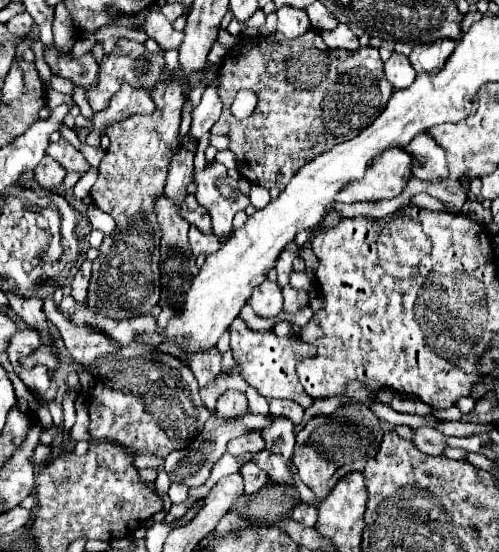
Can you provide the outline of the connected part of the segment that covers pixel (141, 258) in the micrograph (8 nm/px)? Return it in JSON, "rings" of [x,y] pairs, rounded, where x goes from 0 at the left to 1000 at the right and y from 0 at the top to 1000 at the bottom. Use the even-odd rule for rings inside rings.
{"rings":[[[343,132],[343,139],[347,139],[347,150],[315,150],[303,168],[315,190],[315,201],[307,208],[267,208],[214,234],[214,248],[222,248],[222,263],[210,284],[202,288],[198,321],[178,350],[186,371],[218,386],[234,404],[230,418],[214,429],[214,440],[202,440],[198,447],[198,466],[186,473],[182,513],[174,531],[174,560],[186,560],[186,567],[210,567],[210,574],[259,578],[259,574],[303,567],[303,560],[319,549],[319,538],[323,538],[323,495],[319,495],[323,411],[311,386],[311,361],[327,353],[343,284],[351,284],[363,266],[359,223],[363,223],[363,194],[371,187],[367,158],[351,143],[351,132]]]}

